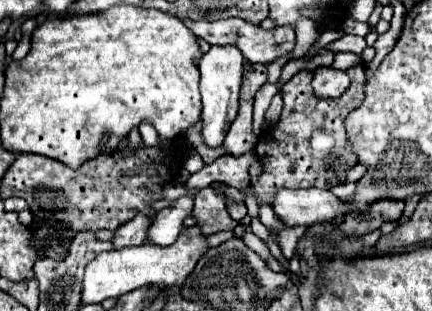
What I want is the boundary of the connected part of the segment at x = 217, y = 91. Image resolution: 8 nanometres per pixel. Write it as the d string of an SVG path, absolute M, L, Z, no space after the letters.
M213 46L203 58L193 60L201 74L203 98L203 140L207 146L221 146L231 122L239 110L239 88L243 78L243 56L235 46Z

